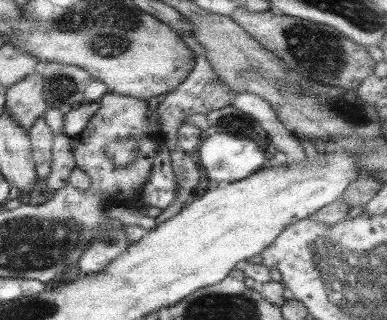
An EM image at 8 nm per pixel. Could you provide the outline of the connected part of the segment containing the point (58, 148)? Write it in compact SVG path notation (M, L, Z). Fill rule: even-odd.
M61 132L53 135L49 173L42 179L44 185L52 191L57 191L67 185L69 174L72 169L75 169L70 143L72 143L71 137Z

